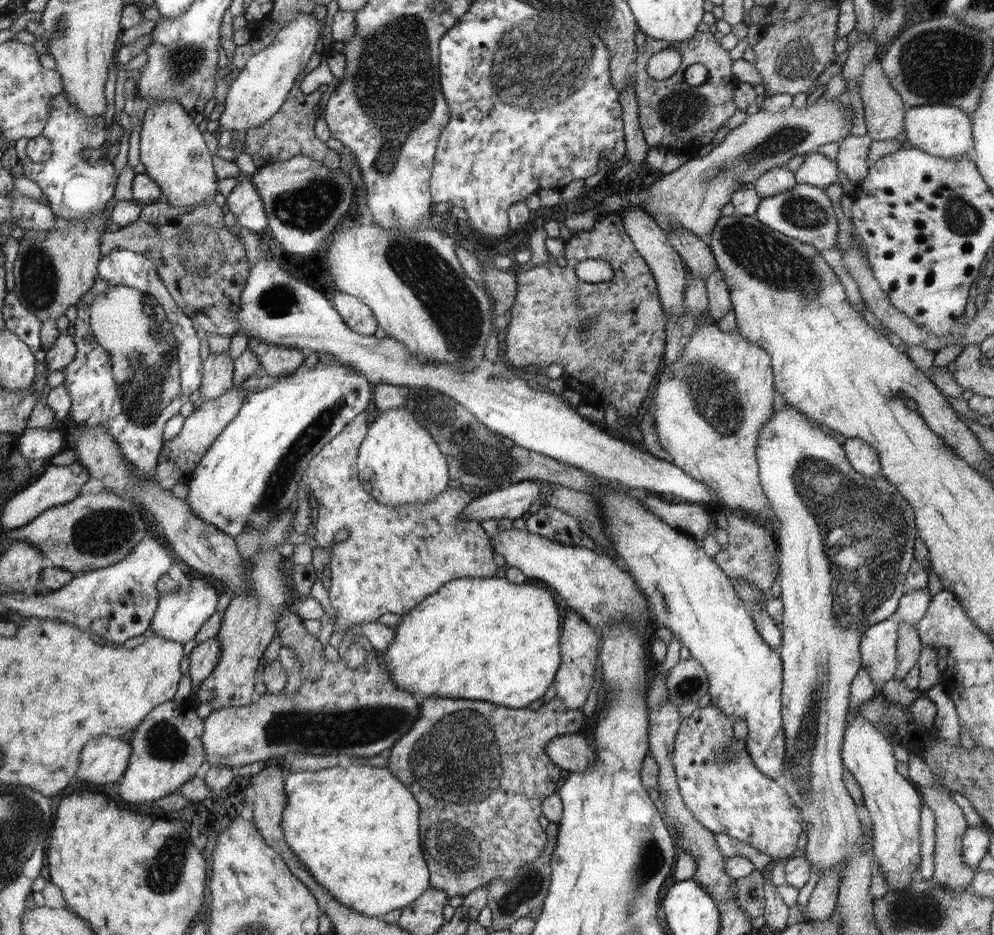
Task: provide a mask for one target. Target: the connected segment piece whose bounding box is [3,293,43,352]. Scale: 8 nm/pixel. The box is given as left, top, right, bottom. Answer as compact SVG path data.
M14 293L7 296L3 318L7 319L8 330L18 335L33 352L42 350L40 329L43 321L29 312Z

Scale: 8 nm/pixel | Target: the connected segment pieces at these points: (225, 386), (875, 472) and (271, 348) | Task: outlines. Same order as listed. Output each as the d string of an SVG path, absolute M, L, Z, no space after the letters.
M229 351L220 356L209 354L204 362L204 371L199 387L201 398L204 401L219 398L235 386L233 362Z
M847 438L843 444L846 456L854 472L866 476L866 478L876 478L880 476L882 465L878 456L878 451L861 438Z
M250 339L248 349L259 359L266 374L276 379L288 377L296 372L305 362L305 356L298 349L288 349L278 345L268 345L258 339Z

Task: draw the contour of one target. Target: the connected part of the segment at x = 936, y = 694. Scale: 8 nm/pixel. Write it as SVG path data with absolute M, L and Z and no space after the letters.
M942 683L936 684L928 690L928 696L935 702L937 708L933 726L951 747L961 745L959 743L961 720L947 689Z

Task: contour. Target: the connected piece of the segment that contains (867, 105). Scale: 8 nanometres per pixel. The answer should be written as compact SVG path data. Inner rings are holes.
M878 54L866 65L859 85L859 93L864 106L867 136L872 141L897 138L904 130L905 108L907 106L902 97L893 89L889 78L884 74L879 56Z

